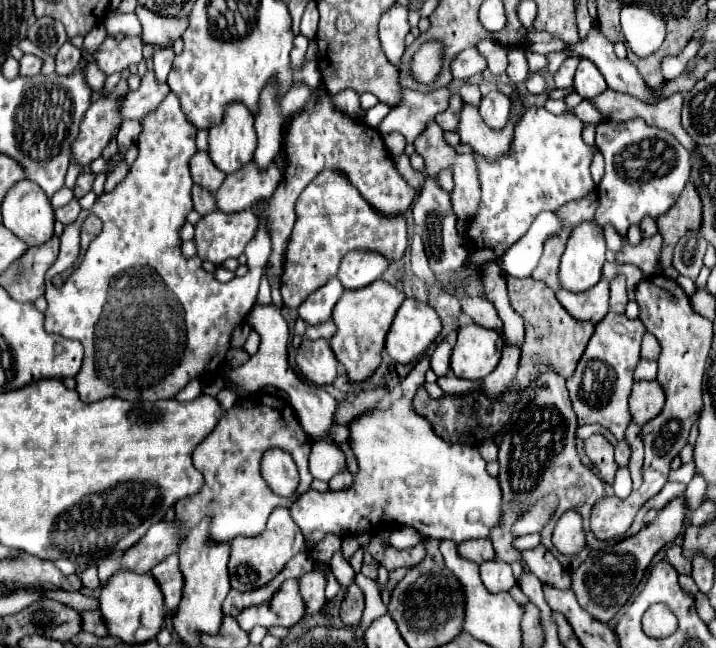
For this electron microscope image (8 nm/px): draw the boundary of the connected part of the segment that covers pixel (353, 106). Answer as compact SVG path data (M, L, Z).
M342 90L340 94L332 94L332 104L334 108L338 108L342 114L350 116L352 120L362 120L364 118L364 110L360 108L360 96L354 90Z

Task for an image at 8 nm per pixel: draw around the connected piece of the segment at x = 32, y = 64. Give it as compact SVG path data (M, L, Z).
M26 54L22 60L20 60L20 74L22 76L36 76L42 68L42 58L36 58L32 54Z

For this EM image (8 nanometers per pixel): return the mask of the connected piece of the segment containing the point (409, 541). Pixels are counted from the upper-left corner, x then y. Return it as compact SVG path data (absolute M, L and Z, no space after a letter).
M408 526L396 528L396 530L394 530L394 536L390 536L390 546L398 548L398 550L412 548L412 546L416 546L416 544L420 544L420 542L422 542L422 536L420 536L416 530L408 528Z

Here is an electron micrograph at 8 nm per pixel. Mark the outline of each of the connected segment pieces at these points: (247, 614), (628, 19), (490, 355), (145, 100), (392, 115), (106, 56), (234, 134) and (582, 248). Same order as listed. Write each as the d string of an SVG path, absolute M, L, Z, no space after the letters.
M286 580L270 600L244 608L236 620L244 632L250 632L254 626L290 628L300 622L302 614L304 602L298 592L298 580Z
M633 4L626 6L620 14L620 22L626 44L640 58L655 53L665 39L664 19L660 15L652 14L643 6Z
M476 324L462 326L458 330L456 346L452 348L450 368L458 378L482 380L496 368L500 350L502 338L496 330L488 330Z
M148 70L142 78L142 84L138 90L130 90L130 94L124 94L120 100L120 118L122 120L140 120L146 112L154 110L164 96L168 94L168 84L160 84L156 74Z
M402 88L402 98L396 106L390 108L388 116L380 122L380 132L400 132L408 144L414 144L416 138L424 132L428 122L436 120L436 114L448 108L452 92L448 88L438 88L434 92L416 92Z
M106 36L104 42L92 54L92 58L104 74L132 68L142 60L142 38L128 36L122 42L116 42L112 36Z
M242 104L226 108L220 126L210 128L210 158L224 174L234 174L248 162L256 150L254 116Z
M594 220L580 222L566 244L560 260L560 286L570 292L584 292L592 288L602 274L606 242L602 228Z

